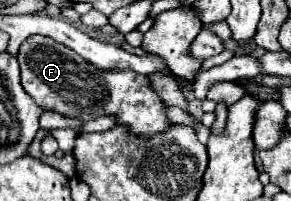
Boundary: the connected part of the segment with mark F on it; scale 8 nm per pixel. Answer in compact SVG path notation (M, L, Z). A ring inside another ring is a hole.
M47 36L27 38L21 44L17 60L21 66L21 86L43 110L51 110L67 118L79 118L83 122L99 116L115 116L119 126L127 126L131 134L141 138L163 134L173 126L165 112L167 106L151 88L149 76L135 74L133 70L101 70L91 66L71 48Z

